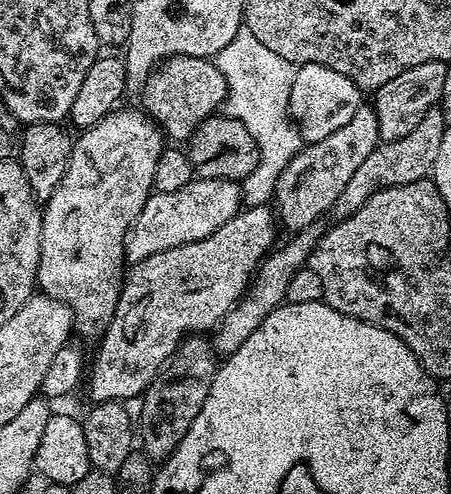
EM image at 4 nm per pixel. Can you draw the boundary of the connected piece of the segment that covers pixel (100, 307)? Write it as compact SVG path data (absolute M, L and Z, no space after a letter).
M125 108L114 109L74 140L67 171L59 179L59 187L55 187L51 199L43 205L37 285L44 296L63 303L73 312L78 334L100 334L115 311L122 278L127 273L125 236L147 203L153 189L155 163L159 163L163 148L161 126L140 108Z

